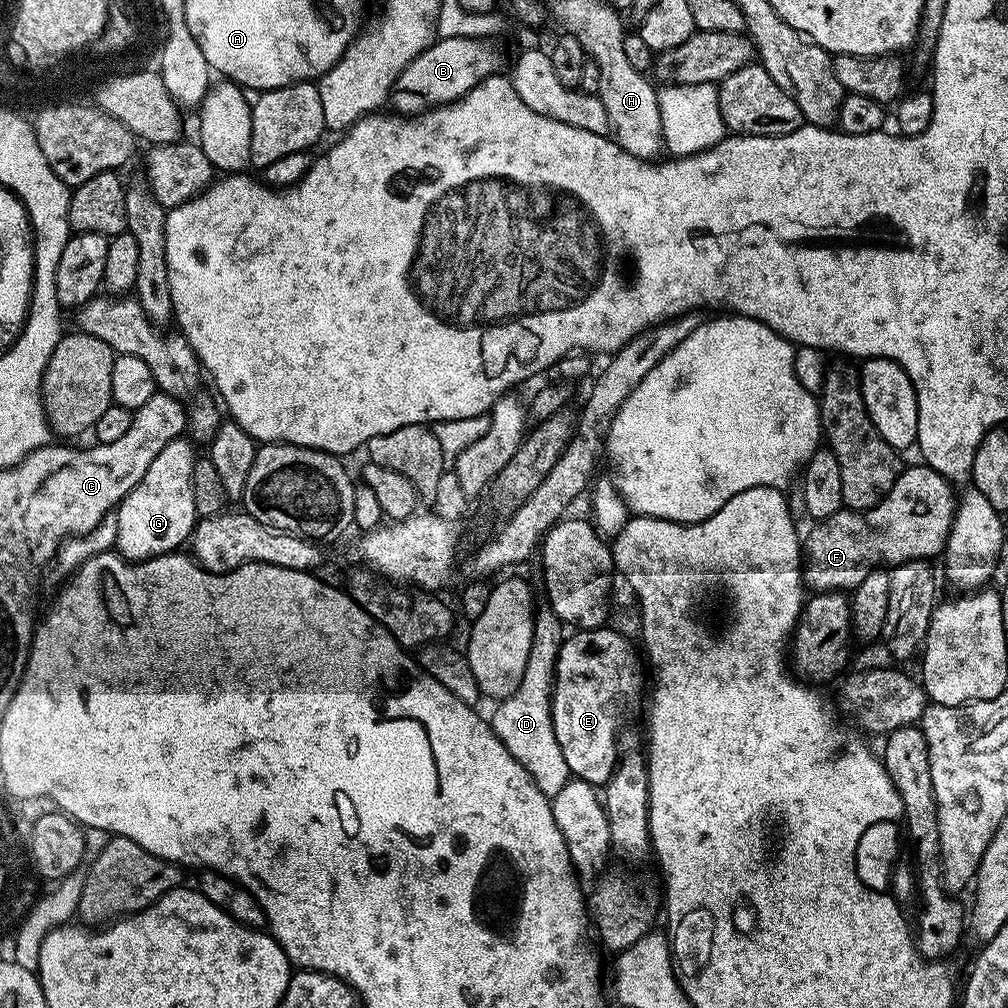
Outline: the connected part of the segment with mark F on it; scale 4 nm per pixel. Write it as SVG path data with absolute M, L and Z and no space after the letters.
M916 462L916 465L914 465L913 468L905 467L903 471L901 471L898 479L894 482L892 489L884 495L883 500L881 500L875 508L867 510L841 510L836 512L830 518L826 518L825 520L821 520L811 525L813 528L809 530L808 536L806 532L806 535L802 540L802 567L804 570L805 585L807 585L813 593L854 590L868 574L877 571L881 566L895 566L898 564L905 564L907 560L928 560L929 558L933 558L932 556L939 557L941 553L943 553L944 547L948 545L948 535L952 529L952 523L954 522L957 503L957 489L954 487L952 481L946 479L945 476L938 474L923 462Z

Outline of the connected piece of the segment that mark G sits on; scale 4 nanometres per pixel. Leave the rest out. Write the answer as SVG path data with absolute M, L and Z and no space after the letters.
M188 438L167 444L158 458L150 462L150 470L142 474L142 482L120 501L114 513L118 522L115 551L125 560L135 562L165 556L167 552L183 549L191 541L198 519L194 506L194 466L198 459L195 447Z

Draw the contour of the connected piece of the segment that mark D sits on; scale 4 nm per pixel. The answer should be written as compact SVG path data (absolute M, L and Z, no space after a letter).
M544 606L541 612L539 609L535 618L534 638L530 642L526 666L520 670L518 690L495 705L490 723L502 746L506 746L506 750L510 750L510 754L526 766L538 790L553 798L570 779L566 758L562 758L562 746L558 746L558 738L554 736L552 721L552 684L556 680L556 659L566 639L566 628L548 606Z

